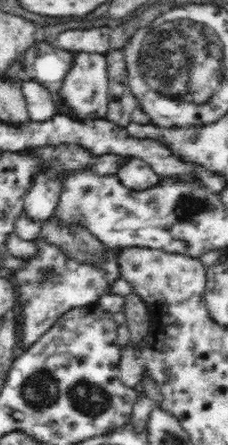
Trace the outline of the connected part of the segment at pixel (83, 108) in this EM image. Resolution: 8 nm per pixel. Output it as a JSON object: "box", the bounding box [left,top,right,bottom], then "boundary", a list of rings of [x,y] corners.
{"box":[59,53,109,119],"boundary":[[[72,53],[74,66],[68,71],[59,90],[59,106],[72,119],[106,119],[109,97],[108,66],[105,55],[95,53]]]}

